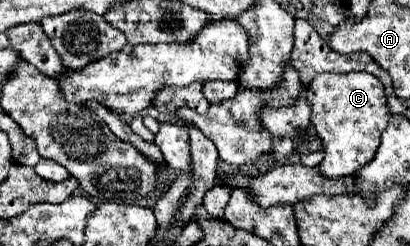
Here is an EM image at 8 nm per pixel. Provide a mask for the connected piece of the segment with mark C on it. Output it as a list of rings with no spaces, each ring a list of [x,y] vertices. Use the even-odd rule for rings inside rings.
[[[353,71],[353,73],[345,73],[345,75],[319,73],[307,89],[307,99],[311,99],[311,107],[313,107],[311,121],[321,137],[321,143],[325,145],[325,159],[321,161],[321,167],[319,167],[325,177],[353,175],[355,171],[359,171],[363,165],[367,165],[375,157],[377,147],[379,147],[379,137],[391,119],[383,83],[375,75],[365,73],[365,71]]]

